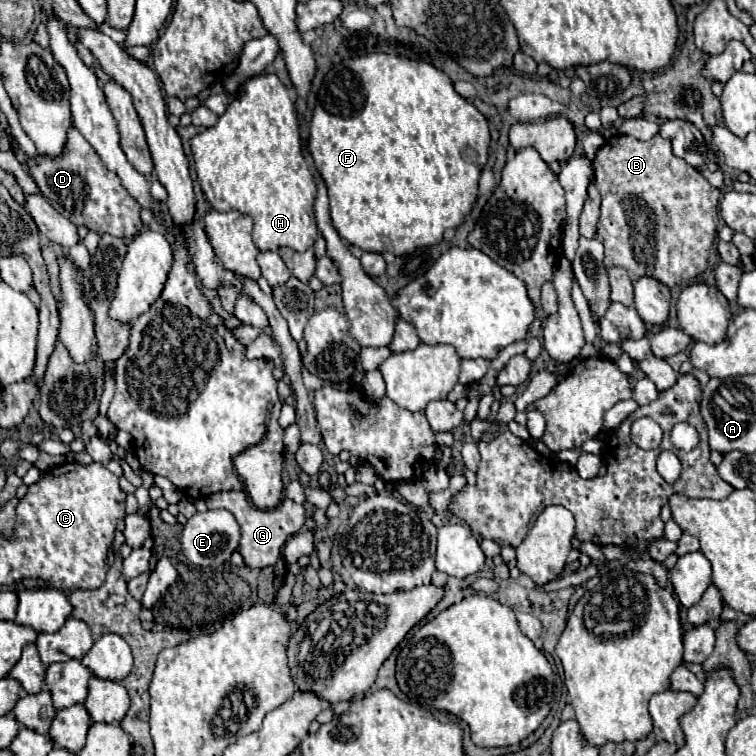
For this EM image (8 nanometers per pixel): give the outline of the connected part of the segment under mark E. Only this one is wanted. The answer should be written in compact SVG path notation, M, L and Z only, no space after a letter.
M208 510L208 512L196 512L182 530L180 546L182 554L194 568L218 568L230 560L230 554L236 550L240 542L240 526L232 518L228 510Z

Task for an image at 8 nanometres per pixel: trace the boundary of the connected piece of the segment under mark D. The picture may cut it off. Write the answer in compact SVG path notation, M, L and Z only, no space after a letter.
M76 128L68 130L64 158L36 156L36 160L28 160L28 166L42 196L78 226L88 226L92 232L112 234L118 238L132 238L142 230L140 206L136 206L136 200L124 190L124 186L120 186L120 178L104 168L96 150L92 150Z

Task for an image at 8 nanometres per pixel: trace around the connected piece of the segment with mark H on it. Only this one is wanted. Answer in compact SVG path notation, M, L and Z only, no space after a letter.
M276 74L252 76L236 102L226 108L224 116L220 116L212 128L192 138L192 156L200 188L210 206L218 212L238 210L250 216L254 222L254 242L260 252L278 252L278 248L304 252L314 244L318 238L312 208L316 200L316 182L306 158L302 156L302 140L298 134L294 102Z

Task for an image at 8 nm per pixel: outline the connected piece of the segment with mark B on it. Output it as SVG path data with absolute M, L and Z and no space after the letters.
M616 134L596 152L592 162L596 188L602 196L602 208L596 228L596 240L604 244L604 266L626 268L632 282L642 276L656 278L668 288L686 286L700 276L708 266L708 254L716 244L718 230L718 202L720 190L712 188L700 170L688 166L682 158L672 154L672 144L656 134L642 142L634 136Z

